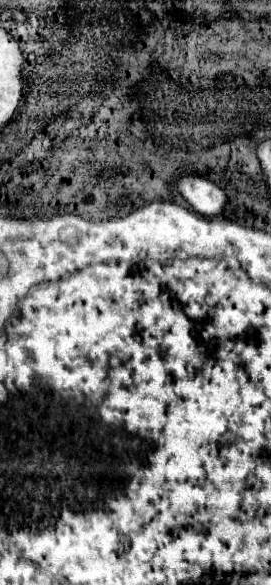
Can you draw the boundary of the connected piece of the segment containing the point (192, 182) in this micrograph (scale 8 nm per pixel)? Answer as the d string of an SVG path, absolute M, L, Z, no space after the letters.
M183 177L177 183L177 189L189 201L189 205L203 217L223 215L227 203L229 203L227 193L219 185L203 179L203 177Z

